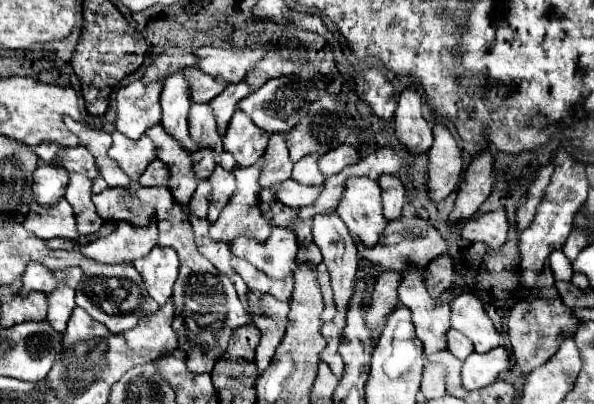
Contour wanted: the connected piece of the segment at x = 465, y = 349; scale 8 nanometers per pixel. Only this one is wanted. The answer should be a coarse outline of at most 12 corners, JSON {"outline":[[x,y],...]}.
{"outline":[[450,328],[448,352],[466,360],[474,352],[472,342]]}

